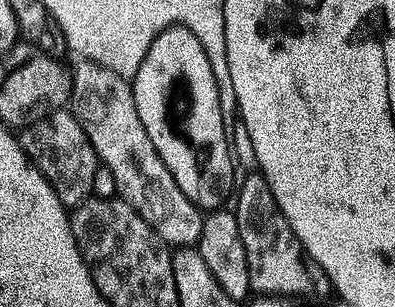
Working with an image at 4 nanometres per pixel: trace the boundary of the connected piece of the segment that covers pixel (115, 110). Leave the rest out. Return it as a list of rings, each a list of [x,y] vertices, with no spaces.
[[[86,59],[74,66],[71,83],[70,112],[81,123],[85,135],[93,143],[102,168],[109,172],[110,180],[117,183],[117,191],[122,200],[127,201],[161,235],[161,239],[172,247],[198,246],[203,230],[204,210],[194,205],[177,187],[177,179],[165,167],[165,159],[157,155],[157,147],[153,147],[153,139],[149,139],[149,131],[145,131],[145,123],[141,123],[141,115],[137,115],[137,99],[132,82],[128,78],[117,75],[117,71],[109,71],[109,67],[101,67]]]

